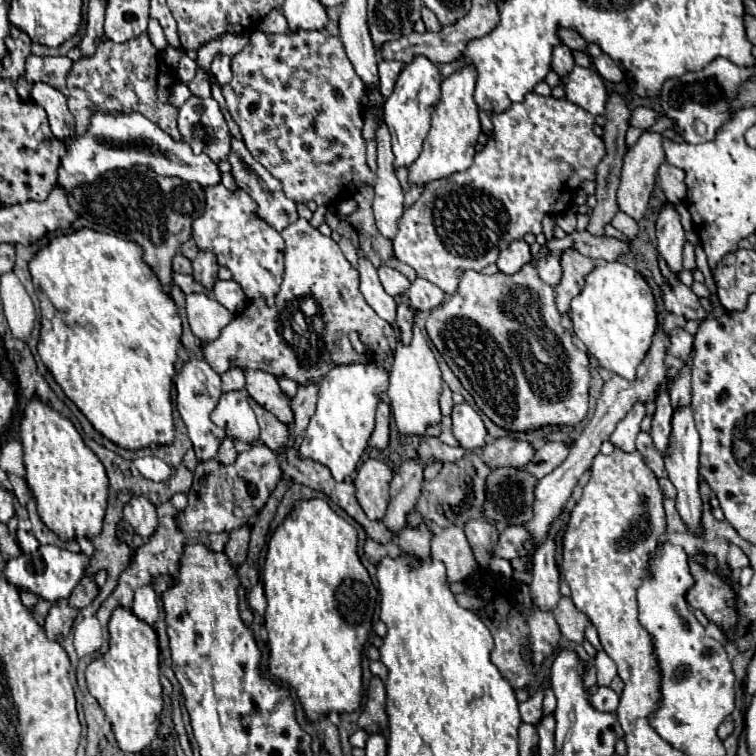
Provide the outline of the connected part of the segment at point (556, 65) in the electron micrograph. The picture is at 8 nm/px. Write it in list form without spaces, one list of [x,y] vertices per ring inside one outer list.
[[[562,44],[562,46],[558,46],[558,48],[554,48],[554,54],[552,54],[552,68],[554,68],[554,72],[558,74],[558,76],[566,76],[566,74],[570,74],[570,70],[574,68],[574,56],[572,56],[572,52]]]

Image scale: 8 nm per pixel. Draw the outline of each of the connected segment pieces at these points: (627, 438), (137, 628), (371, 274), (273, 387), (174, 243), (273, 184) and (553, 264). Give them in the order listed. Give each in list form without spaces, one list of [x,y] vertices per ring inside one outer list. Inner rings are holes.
[[[638,402],[638,406],[632,406],[632,410],[622,418],[616,426],[616,430],[610,436],[610,442],[624,452],[634,452],[636,450],[636,436],[640,432],[640,422],[646,416],[646,404]]]
[[[122,606],[112,612],[108,632],[108,650],[100,658],[92,660],[86,668],[88,690],[112,722],[118,746],[126,752],[140,752],[154,740],[162,712],[158,636],[152,626],[142,622],[132,610]]]
[[[359,258],[360,291],[366,302],[374,309],[380,318],[386,322],[394,322],[396,318],[396,302],[388,295],[378,277],[377,269],[366,258]]]
[[[246,370],[246,390],[248,394],[270,414],[274,414],[280,422],[290,426],[294,422],[294,412],[290,406],[290,398],[280,390],[276,378],[262,370]]]
[[[134,166],[134,170],[110,170],[98,176],[92,188],[82,184],[72,194],[78,202],[78,214],[90,222],[90,228],[116,232],[138,242],[144,250],[144,262],[156,272],[164,292],[170,292],[172,258],[190,240],[190,226],[206,208],[204,188],[196,182],[182,182],[182,178],[154,174],[146,166]]]
[[[232,140],[232,152],[228,158],[230,166],[232,166],[232,176],[238,184],[240,190],[246,190],[246,194],[250,194],[250,198],[254,198],[256,206],[258,206],[258,216],[264,218],[274,230],[282,232],[286,226],[290,226],[292,222],[298,220],[298,212],[296,212],[296,202],[290,202],[290,198],[286,198],[282,184],[246,150],[244,142],[240,140]]]
[[[544,256],[538,260],[536,264],[536,270],[538,270],[538,276],[550,284],[552,288],[558,286],[560,278],[562,278],[562,268],[560,268],[560,260],[556,256]]]

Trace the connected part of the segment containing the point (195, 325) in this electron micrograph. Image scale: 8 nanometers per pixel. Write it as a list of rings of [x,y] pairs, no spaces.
[[[188,294],[186,312],[190,328],[202,344],[218,338],[220,330],[234,320],[234,314],[208,294]]]

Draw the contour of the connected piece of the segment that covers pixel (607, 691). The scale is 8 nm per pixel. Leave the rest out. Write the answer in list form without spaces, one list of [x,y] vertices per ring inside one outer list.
[[[602,686],[594,694],[590,694],[590,704],[598,712],[614,712],[618,708],[618,700],[618,694],[608,686]]]

